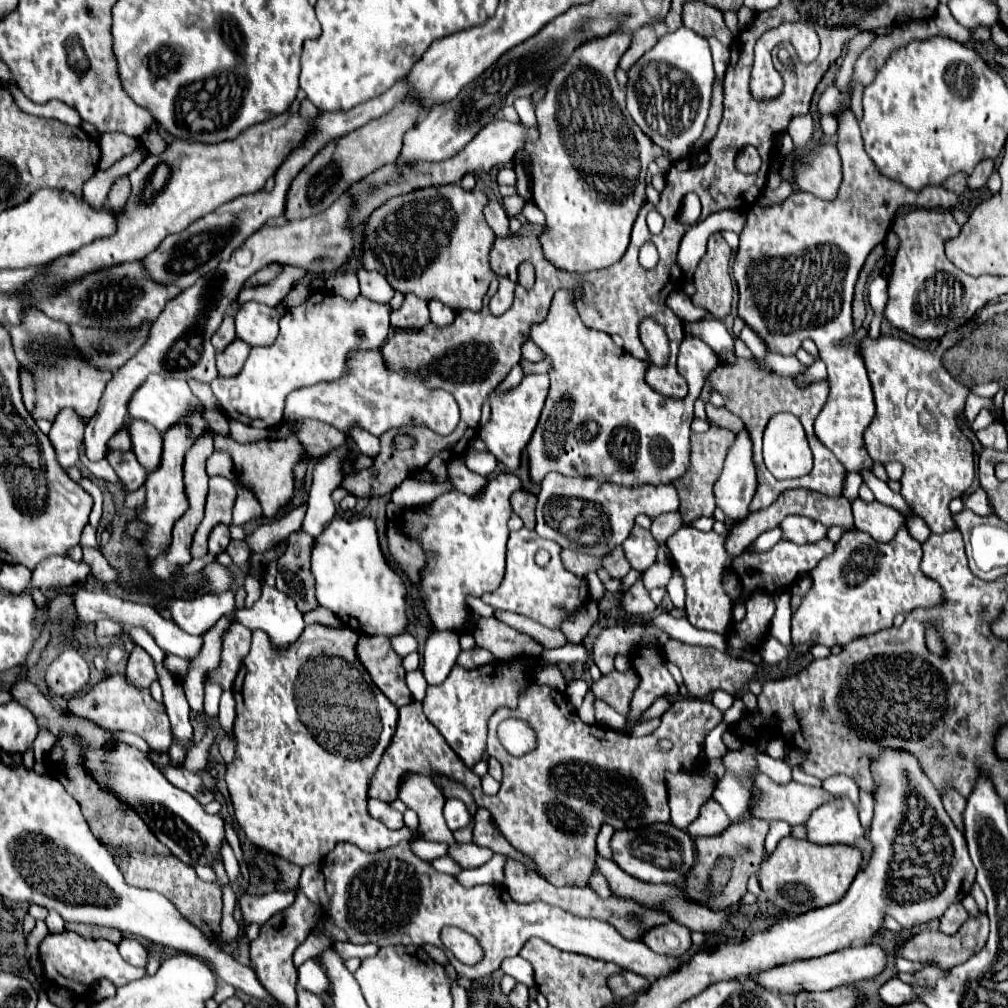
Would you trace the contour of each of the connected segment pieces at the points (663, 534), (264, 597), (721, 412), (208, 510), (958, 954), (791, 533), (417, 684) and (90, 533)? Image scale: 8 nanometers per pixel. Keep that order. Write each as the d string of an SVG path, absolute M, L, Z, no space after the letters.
M667 512L667 514L661 514L659 518L653 520L651 534L655 536L655 540L665 542L665 540L667 540L669 536L673 536L681 526L683 526L681 516L679 516L679 514L673 514L673 512Z
M265 582L261 588L261 598L249 610L239 610L237 620L249 630L263 630L269 636L271 646L283 650L301 636L305 628L303 614L297 610L291 596L277 588L269 588Z
M707 402L707 418L721 426L721 428L729 428L733 430L735 434L739 434L739 430L743 430L743 420L739 416L735 416L733 412L729 412L727 408L715 408L713 404Z
M209 478L209 496L205 506L205 518L193 538L193 558L201 558L207 552L207 536L217 524L231 524L231 510L237 498L237 490L229 478Z
M981 914L979 918L969 918L955 936L945 936L939 930L923 930L921 934L913 936L909 942L905 942L905 946L899 950L899 956L911 960L911 962L923 962L923 964L935 964L943 970L953 968L955 964L963 964L967 962L973 954L981 952L985 942L989 936L989 920L985 914Z
M787 516L781 522L781 528L783 528L783 538L795 544L811 544L825 538L827 534L827 528L823 524L805 516Z
M421 669L406 673L406 683L414 700L423 701L428 685Z
M89 524L85 526L85 530L83 530L83 536L81 536L81 542L79 542L79 546L81 548L99 548L99 544L97 544L97 540L95 540L95 528L91 528Z

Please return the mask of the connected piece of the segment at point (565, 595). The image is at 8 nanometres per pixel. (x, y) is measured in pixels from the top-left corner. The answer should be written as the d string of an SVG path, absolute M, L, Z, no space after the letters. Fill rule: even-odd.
M521 528L517 532L511 532L509 544L507 544L505 578L495 592L483 594L481 600L495 610L517 612L517 614L523 614L523 616L527 616L527 618L531 618L531 620L547 626L547 628L559 628L563 618L571 610L575 610L577 606L587 602L587 598L589 598L585 577L575 576L575 574L567 572L561 564L559 552L561 552L561 546L557 542L541 538L535 530ZM539 548L543 548L551 554L551 560L547 566L537 566L533 560L535 552Z

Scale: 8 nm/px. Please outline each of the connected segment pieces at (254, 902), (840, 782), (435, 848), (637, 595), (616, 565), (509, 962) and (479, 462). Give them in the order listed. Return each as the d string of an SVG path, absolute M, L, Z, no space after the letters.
M269 892L263 896L253 896L253 894L241 894L239 896L239 906L243 912L243 920L247 922L265 922L273 914L285 910L287 906L293 904L295 892Z
M831 776L823 782L823 788L833 794L833 796L847 796L851 798L853 802L857 802L857 784L849 778L849 776Z
M417 838L417 840L413 840L413 852L421 860L435 860L435 858L447 856L447 844L439 844L439 842L429 842L429 840Z
M641 578L621 596L619 600L619 608L625 612L625 614L631 614L631 616L645 616L645 614L651 614L657 608L655 602L651 600L649 592L645 590Z
M615 548L615 550L611 550L611 554L603 556L603 568L607 570L611 580L621 580L631 570L631 566L627 566L627 560L625 560L621 548Z
M519 955L505 959L500 969L505 974L514 977L518 982L526 984L529 988L536 985L531 964Z
M469 450L469 452L467 452L467 462L465 462L465 466L467 466L471 472L475 472L475 474L489 476L489 474L495 470L497 460L495 460L495 456L491 456L489 452L473 452L473 450Z

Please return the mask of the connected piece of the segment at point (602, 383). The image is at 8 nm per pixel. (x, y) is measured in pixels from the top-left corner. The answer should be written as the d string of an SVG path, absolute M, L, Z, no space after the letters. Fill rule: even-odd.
M559 290L553 298L549 316L543 324L531 328L531 340L543 348L543 352L551 358L551 370L547 372L551 378L551 390L541 412L539 424L527 444L529 454L529 478L533 484L541 484L547 472L559 472L563 476L579 476L593 478L597 482L619 484L625 488L639 488L643 484L659 486L673 484L679 476L683 476L689 468L691 454L691 420L693 420L693 404L705 388L709 372L719 364L717 354L701 340L685 340L679 346L677 368L679 374L689 384L689 394L683 400L667 398L655 392L645 382L647 364L633 358L629 352L615 346L609 334L589 330L583 326L577 310L573 290Z

